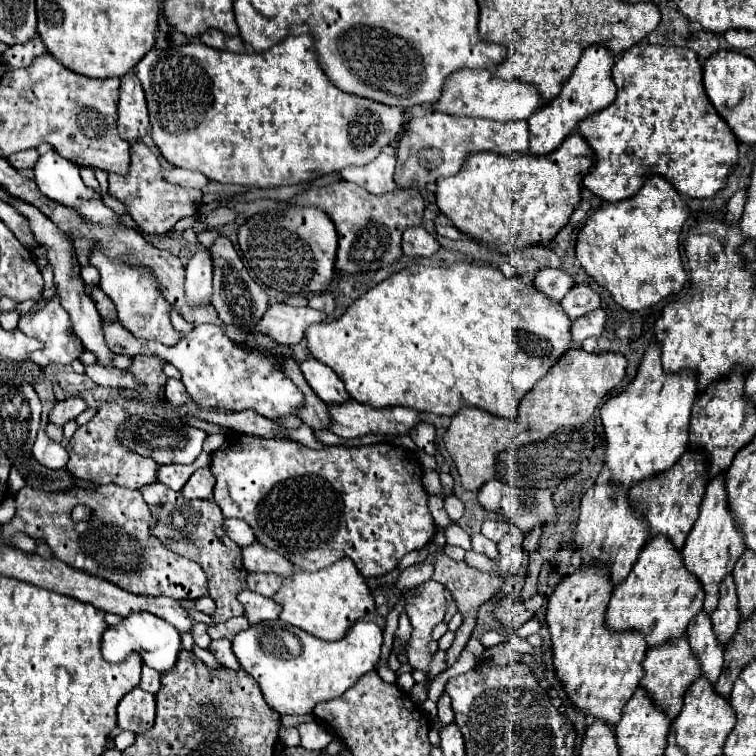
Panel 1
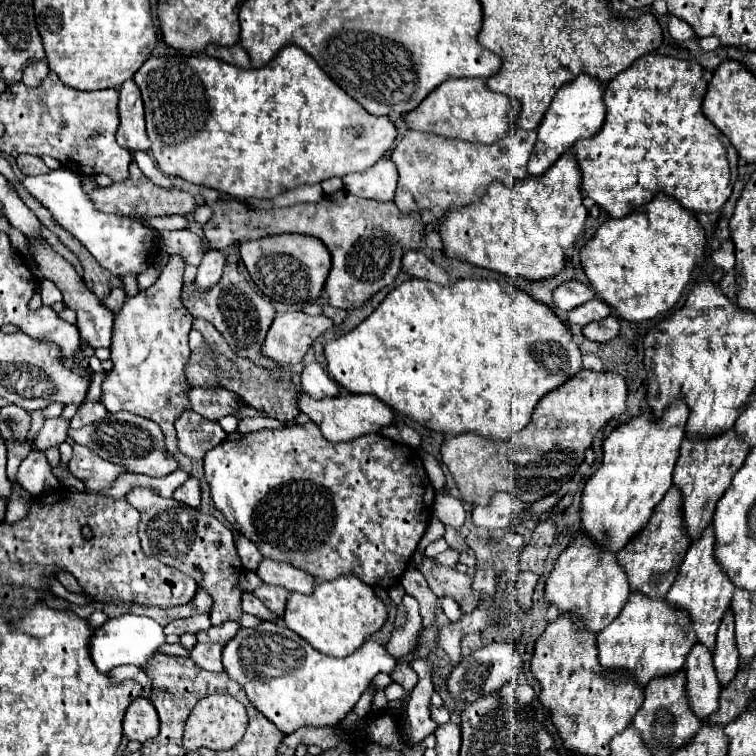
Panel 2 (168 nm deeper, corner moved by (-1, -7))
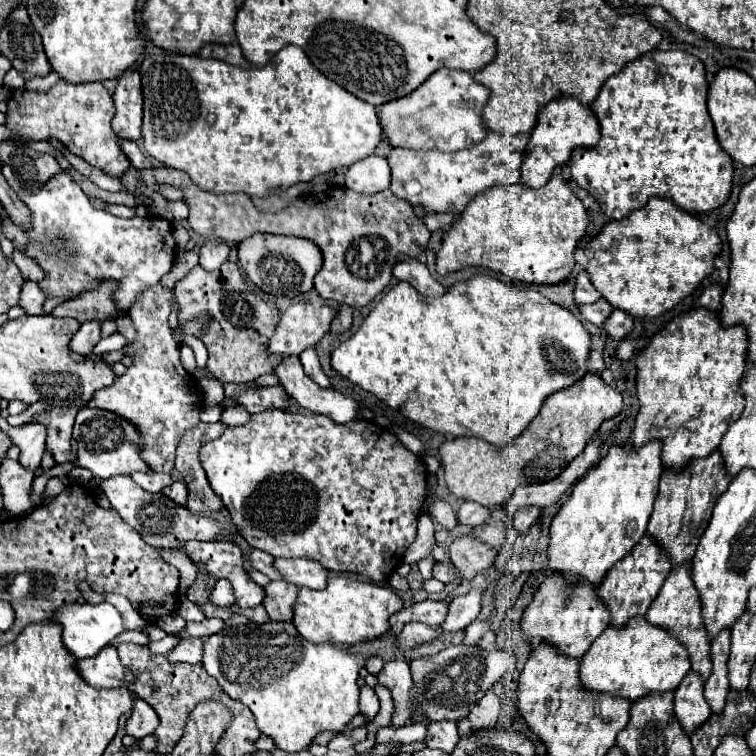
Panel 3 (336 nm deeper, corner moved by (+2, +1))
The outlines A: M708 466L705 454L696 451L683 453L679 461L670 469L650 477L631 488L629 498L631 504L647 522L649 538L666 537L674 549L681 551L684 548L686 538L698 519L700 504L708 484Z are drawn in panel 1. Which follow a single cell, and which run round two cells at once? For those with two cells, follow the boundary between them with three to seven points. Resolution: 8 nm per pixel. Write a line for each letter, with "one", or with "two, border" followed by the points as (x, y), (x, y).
A: one

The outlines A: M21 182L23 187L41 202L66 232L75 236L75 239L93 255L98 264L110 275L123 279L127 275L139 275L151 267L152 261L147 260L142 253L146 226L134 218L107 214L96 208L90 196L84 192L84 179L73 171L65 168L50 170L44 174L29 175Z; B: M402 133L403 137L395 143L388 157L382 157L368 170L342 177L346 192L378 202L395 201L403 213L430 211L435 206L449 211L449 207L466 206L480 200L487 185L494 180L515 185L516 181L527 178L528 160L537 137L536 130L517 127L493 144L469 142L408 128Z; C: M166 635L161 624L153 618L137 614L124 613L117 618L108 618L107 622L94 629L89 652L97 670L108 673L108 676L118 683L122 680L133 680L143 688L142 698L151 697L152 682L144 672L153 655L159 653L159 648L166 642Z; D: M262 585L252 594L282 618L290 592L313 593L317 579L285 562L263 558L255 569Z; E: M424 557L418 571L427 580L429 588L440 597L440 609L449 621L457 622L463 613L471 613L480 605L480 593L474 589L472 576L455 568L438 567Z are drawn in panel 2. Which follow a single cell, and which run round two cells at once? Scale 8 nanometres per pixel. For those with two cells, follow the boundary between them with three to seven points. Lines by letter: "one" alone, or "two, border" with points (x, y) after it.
A: one
B: two, border (388, 156), (394, 163), (397, 171), (393, 195), (394, 200)
C: two, border (143, 671), (132, 664), (126, 664), (117, 666), (107, 672)
D: two, border (262, 583), (281, 585), (289, 592)
E: two, border (440, 597), (443, 595), (448, 596), (463, 612)

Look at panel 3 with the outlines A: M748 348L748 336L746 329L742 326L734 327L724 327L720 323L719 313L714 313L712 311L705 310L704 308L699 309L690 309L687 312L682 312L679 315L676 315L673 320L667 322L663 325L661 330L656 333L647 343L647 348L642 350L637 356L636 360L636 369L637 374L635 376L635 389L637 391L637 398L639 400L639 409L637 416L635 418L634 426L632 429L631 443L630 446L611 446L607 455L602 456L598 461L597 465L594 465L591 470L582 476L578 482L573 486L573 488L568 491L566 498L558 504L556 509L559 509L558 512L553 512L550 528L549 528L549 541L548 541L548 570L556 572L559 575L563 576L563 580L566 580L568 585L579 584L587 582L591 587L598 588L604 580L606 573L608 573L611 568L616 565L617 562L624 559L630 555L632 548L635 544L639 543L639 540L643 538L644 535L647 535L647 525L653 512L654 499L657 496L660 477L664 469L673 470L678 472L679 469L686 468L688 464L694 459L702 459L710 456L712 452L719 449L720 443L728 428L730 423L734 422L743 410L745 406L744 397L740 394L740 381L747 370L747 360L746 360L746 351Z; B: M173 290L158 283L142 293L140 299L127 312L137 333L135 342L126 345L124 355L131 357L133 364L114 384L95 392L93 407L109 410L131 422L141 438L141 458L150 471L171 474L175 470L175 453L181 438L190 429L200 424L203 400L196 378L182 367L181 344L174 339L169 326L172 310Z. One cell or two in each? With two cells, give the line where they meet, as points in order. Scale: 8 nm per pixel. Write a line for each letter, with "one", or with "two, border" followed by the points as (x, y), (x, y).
A: two, border (630, 446), (640, 447), (648, 441), (656, 440), (660, 445), (660, 458), (664, 468)
B: one

